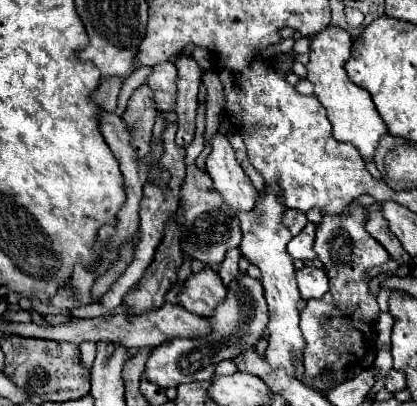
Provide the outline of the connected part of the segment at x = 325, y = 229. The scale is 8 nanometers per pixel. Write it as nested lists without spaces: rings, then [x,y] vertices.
[[[350,203],[344,215],[322,215],[322,221],[316,225],[314,251],[318,259],[324,261],[330,289],[322,299],[310,299],[300,315],[300,331],[306,341],[304,383],[308,387],[312,387],[312,379],[322,375],[324,371],[332,371],[336,375],[336,381],[342,383],[344,371],[364,357],[376,333],[374,323],[378,317],[378,305],[376,297],[368,293],[370,281],[366,279],[366,271],[386,263],[390,257],[386,249],[364,229],[366,219],[366,209],[362,205]]]

